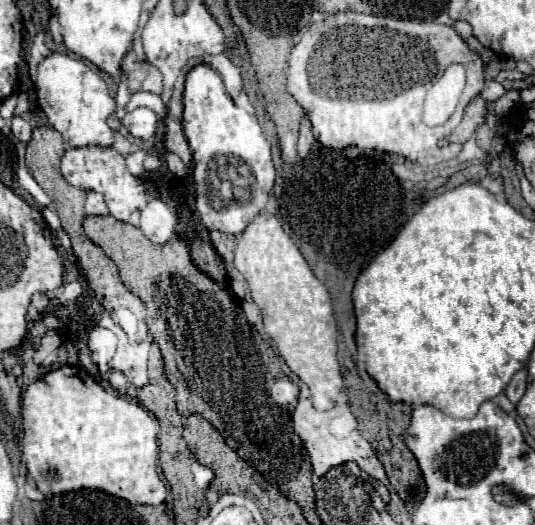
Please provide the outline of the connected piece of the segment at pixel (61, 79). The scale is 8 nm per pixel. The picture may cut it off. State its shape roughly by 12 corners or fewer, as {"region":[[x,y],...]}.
{"region":[[80,59],[38,65],[38,105],[68,147],[112,145],[104,79]]}

